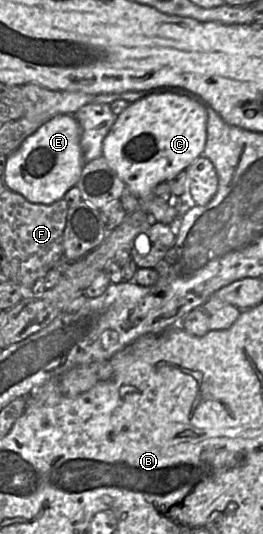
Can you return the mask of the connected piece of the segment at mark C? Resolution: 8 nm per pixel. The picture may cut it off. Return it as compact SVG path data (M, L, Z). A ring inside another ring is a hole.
M153 93L130 103L103 140L102 156L109 167L136 194L140 208L154 215L159 223L170 225L178 213L154 195L154 188L202 156L207 139L207 107L188 96Z

